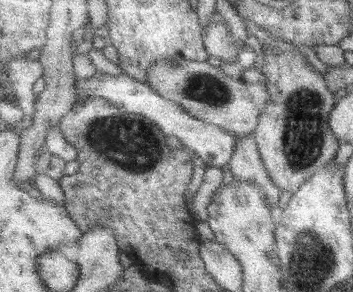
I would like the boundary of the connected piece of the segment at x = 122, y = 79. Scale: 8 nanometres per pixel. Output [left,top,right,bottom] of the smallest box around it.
[76,71,241,168]

